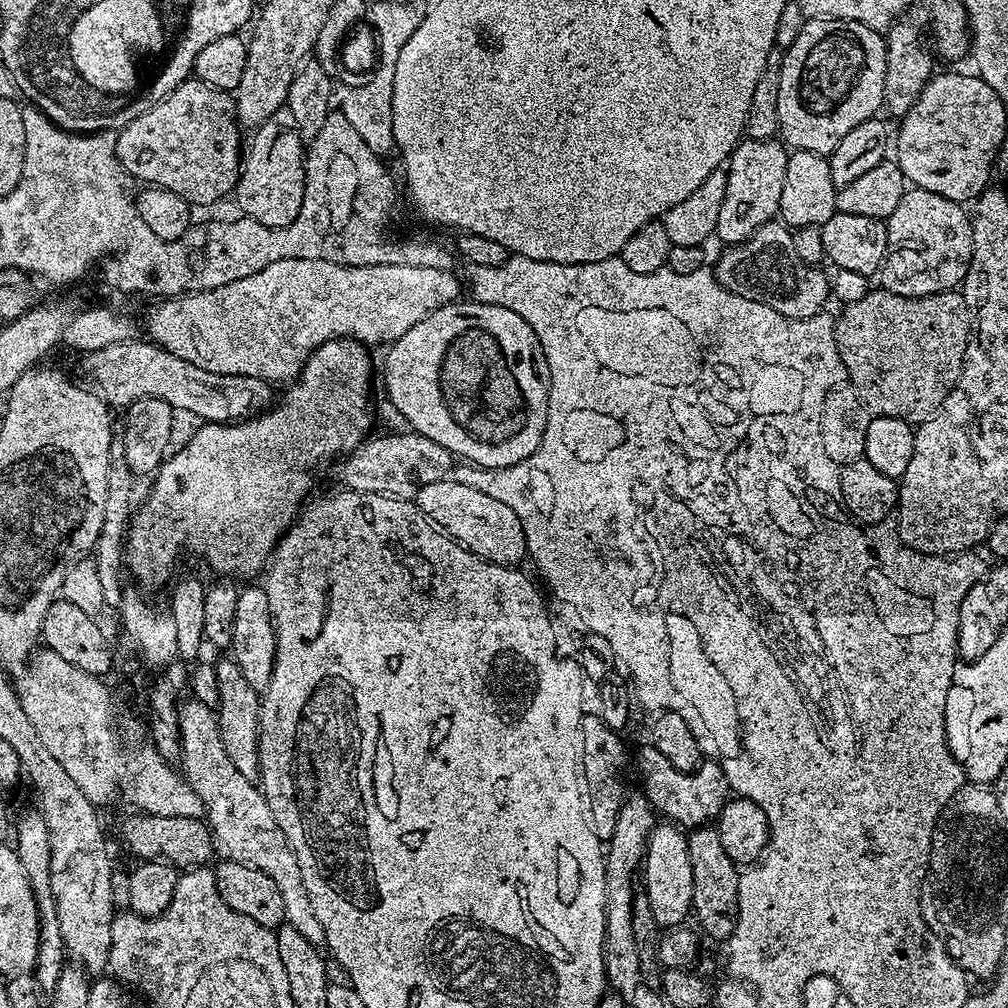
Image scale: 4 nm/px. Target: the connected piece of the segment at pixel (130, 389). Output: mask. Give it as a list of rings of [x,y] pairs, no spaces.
[[[140,338],[89,352],[85,360],[88,361],[84,368],[93,380],[91,383],[95,391],[113,409],[127,409],[129,404],[149,396],[162,398],[162,402],[166,402],[173,410],[180,411],[181,408],[182,411],[197,416],[197,421],[231,424],[267,412],[274,404],[273,385],[269,381],[249,376],[210,374],[208,370],[202,370]]]

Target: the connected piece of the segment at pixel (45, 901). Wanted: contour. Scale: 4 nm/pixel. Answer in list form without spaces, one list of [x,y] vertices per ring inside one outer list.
[[[32,810],[21,818],[20,825],[16,828],[14,847],[16,857],[22,862],[22,870],[30,882],[30,890],[34,890],[34,898],[38,906],[40,937],[38,938],[38,958],[36,959],[34,975],[42,990],[50,990],[58,982],[62,970],[66,967],[66,953],[62,942],[56,903],[54,902],[54,890],[50,886],[50,834],[39,811]]]

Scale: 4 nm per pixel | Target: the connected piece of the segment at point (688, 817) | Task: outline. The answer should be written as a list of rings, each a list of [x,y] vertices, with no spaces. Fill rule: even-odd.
[[[645,746],[636,756],[636,768],[644,779],[643,795],[652,803],[653,809],[665,821],[675,822],[684,830],[715,821],[730,799],[728,779],[722,766],[715,760],[705,759],[693,772],[683,772],[671,764],[666,754],[658,754],[656,748]]]

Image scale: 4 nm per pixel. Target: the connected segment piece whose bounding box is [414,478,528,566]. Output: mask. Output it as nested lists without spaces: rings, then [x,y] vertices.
[[[445,478],[420,485],[414,502],[428,521],[481,560],[487,560],[490,564],[516,566],[521,563],[520,559],[528,556],[526,534],[522,530],[522,522],[518,522],[518,514],[514,514],[510,506],[498,502],[498,498],[482,494],[482,490],[474,490],[462,482]]]

